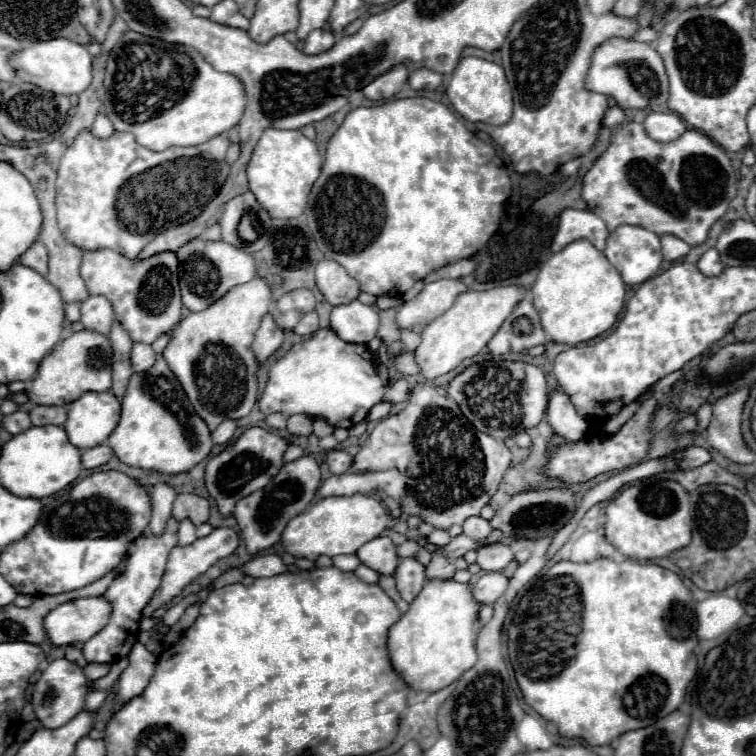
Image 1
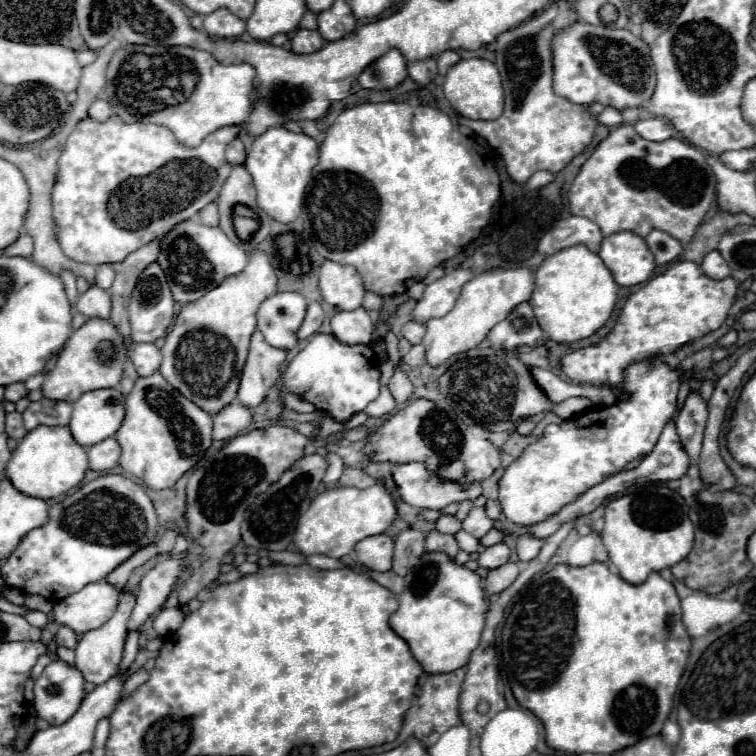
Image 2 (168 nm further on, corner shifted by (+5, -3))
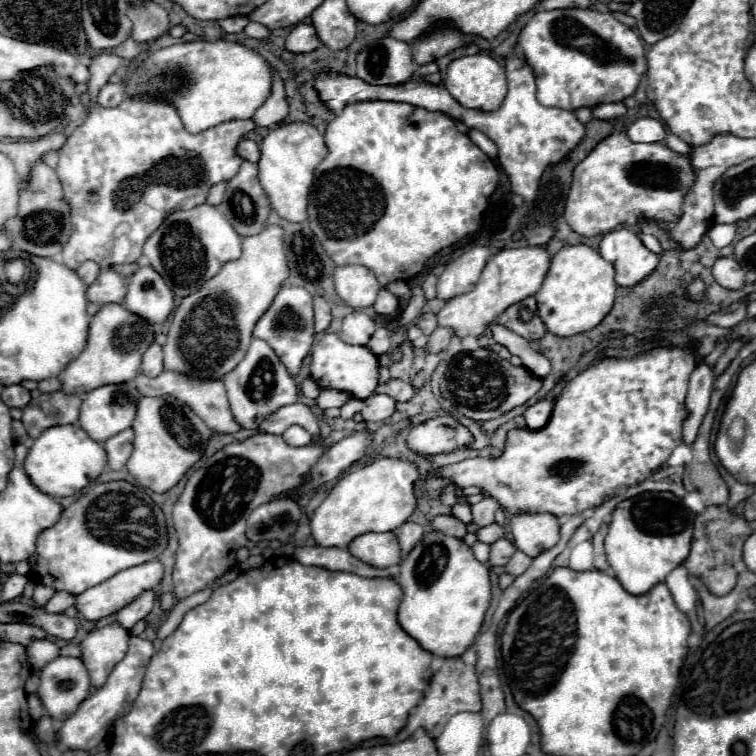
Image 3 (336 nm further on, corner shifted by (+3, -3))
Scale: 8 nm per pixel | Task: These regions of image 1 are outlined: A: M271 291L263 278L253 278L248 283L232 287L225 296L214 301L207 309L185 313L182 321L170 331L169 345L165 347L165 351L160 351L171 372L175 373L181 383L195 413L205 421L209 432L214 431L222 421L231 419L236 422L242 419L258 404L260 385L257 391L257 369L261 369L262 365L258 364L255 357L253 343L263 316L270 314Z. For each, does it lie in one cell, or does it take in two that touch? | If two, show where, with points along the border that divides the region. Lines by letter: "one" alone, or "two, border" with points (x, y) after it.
A: one

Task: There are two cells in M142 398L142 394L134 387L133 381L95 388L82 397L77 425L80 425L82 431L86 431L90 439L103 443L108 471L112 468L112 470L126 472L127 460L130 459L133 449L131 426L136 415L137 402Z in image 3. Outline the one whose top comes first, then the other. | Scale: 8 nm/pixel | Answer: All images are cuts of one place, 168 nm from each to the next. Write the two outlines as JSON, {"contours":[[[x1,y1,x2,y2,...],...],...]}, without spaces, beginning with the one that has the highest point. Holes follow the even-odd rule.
{"contours":[[[133,381,95,388,82,397,77,425,80,425,82,431,86,431,90,439,95,442,106,442,119,432,131,428,136,415,137,402,142,398,142,394,134,387]],[[132,428,119,432,112,436,106,442,103,442,104,451,106,452,107,470,121,470,126,472,127,460,132,453,133,431]]]}

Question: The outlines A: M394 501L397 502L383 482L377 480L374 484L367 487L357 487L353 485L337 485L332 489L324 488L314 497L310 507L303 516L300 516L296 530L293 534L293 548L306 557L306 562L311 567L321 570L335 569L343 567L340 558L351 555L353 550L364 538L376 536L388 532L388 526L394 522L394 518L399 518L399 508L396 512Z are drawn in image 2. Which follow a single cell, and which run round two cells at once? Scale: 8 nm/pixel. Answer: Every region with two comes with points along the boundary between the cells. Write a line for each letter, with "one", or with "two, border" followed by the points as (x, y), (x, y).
A: two, border (306, 557), (313, 554), (322, 554), (338, 559)

